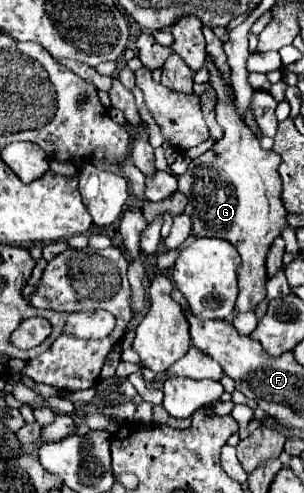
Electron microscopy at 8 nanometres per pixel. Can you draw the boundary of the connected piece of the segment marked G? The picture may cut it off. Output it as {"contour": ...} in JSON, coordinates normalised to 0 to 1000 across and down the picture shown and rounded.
{"contour":[[[681,120],[694,172],[707,176],[727,209],[714,213],[714,249],[734,258],[740,274],[701,302],[635,323],[602,355],[582,359],[589,387],[622,404],[609,432],[628,436],[635,473],[648,481],[727,481],[747,485],[786,513],[793,538],[780,546],[786,602],[773,635],[832,631],[852,611],[878,602],[872,594],[872,517],[885,493],[944,460],[938,420],[918,400],[924,359],[911,355],[918,314],[905,306],[872,306],[806,249],[780,237],[773,209],[753,205],[753,176],[727,160],[714,136]]]}

